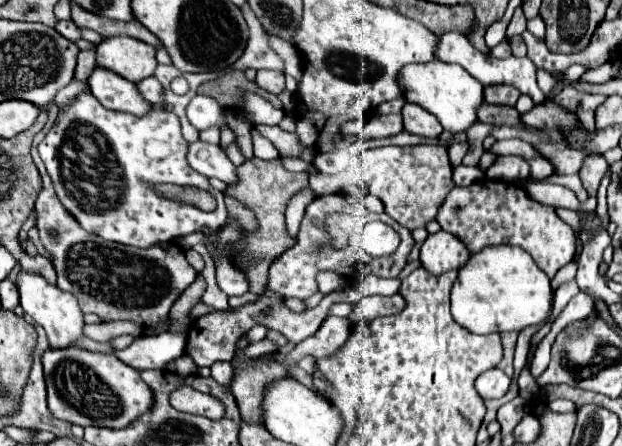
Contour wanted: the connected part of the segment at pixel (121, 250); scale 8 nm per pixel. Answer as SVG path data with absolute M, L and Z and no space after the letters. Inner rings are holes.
M54 101L48 103L46 111L48 111L48 121L32 143L32 159L42 177L42 191L38 193L34 209L36 209L36 227L40 231L40 241L44 249L50 253L54 267L58 261L58 287L72 293L78 299L80 309L84 313L94 313L102 321L122 319L122 321L132 321L140 327L156 327L164 323L168 319L172 303L196 279L196 271L186 261L184 249L176 243L170 245L158 243L150 249L138 249L120 243L110 243L102 237L86 233L58 201L52 181L36 149L56 121L58 115L56 103ZM50 231L58 231L58 241L50 239L48 235Z

